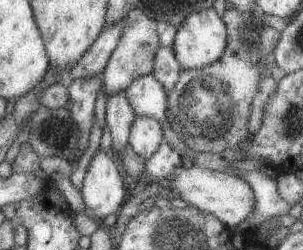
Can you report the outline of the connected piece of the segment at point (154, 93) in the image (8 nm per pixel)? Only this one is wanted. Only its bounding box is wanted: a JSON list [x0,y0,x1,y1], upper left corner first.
[125,73,193,155]

